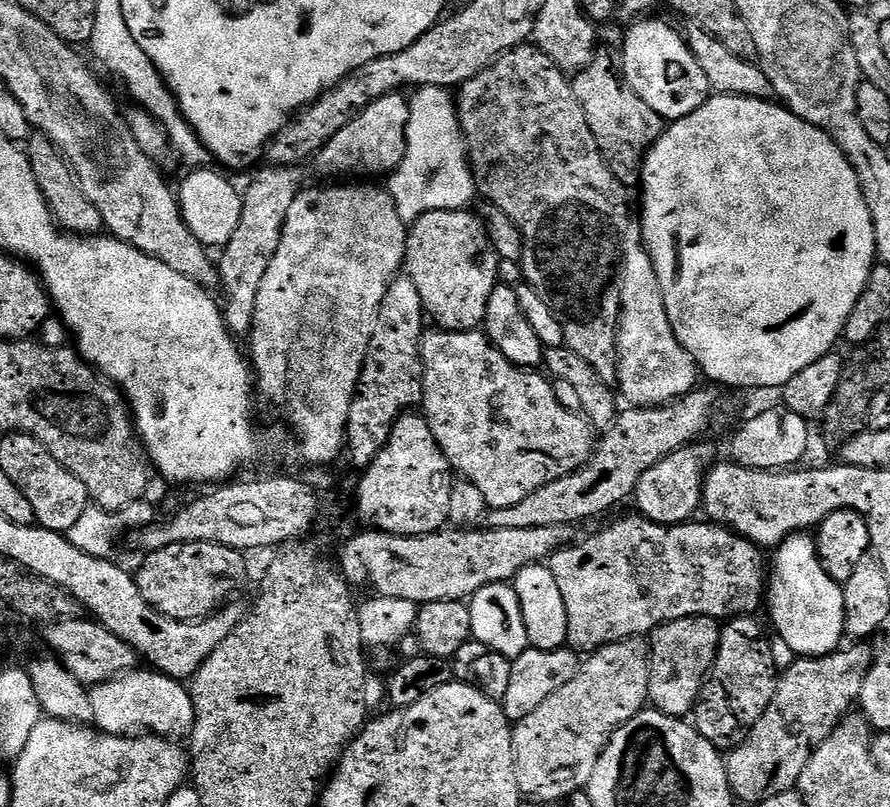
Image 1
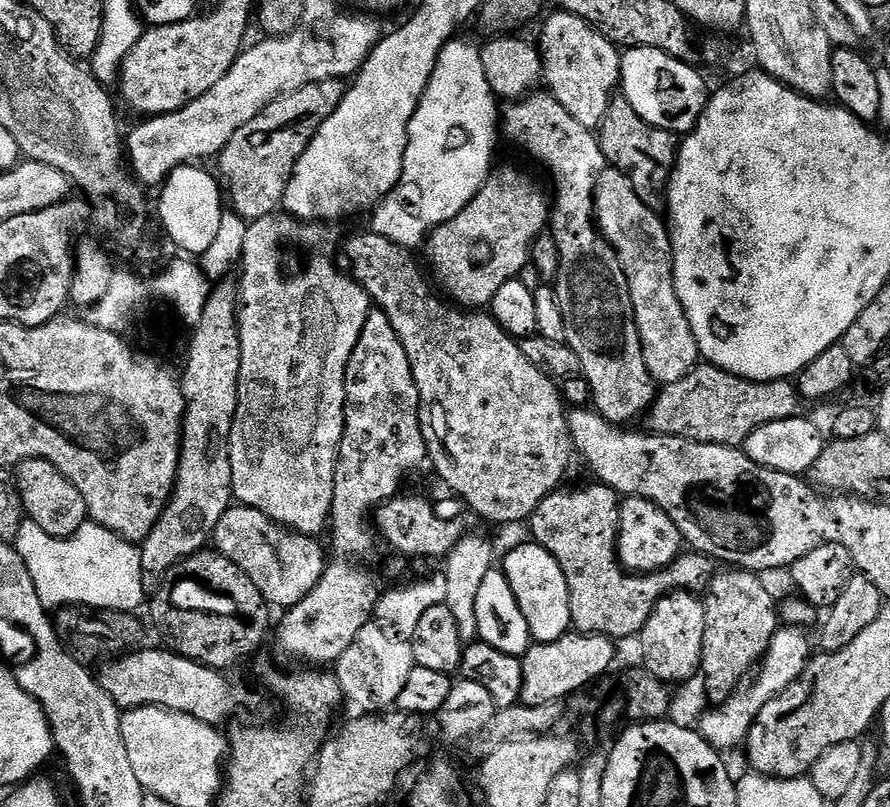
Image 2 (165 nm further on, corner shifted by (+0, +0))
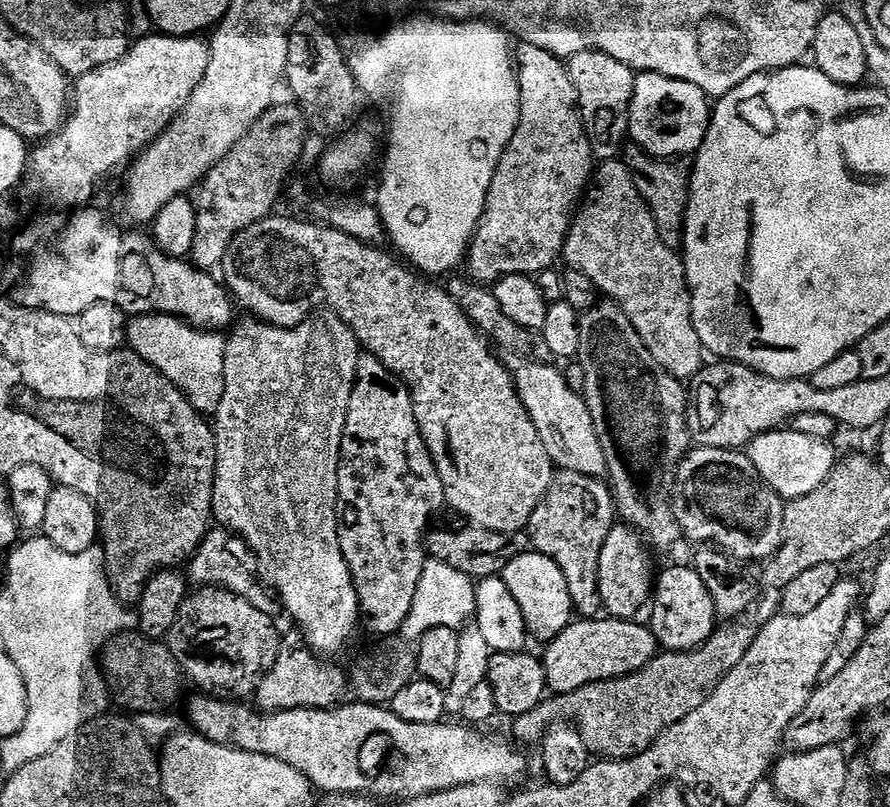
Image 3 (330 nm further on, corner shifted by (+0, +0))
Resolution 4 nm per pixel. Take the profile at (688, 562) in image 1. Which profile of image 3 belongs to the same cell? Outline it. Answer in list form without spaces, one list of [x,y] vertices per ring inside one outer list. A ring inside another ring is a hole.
[[[560,470],[527,526],[528,543],[550,558],[566,578],[570,602],[581,617],[592,618],[601,611],[599,594],[599,555],[618,513],[612,489],[603,479]]]

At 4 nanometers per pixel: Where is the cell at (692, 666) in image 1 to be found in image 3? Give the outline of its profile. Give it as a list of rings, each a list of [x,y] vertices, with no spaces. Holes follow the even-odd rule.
[[[695,567],[668,568],[654,580],[654,595],[650,601],[652,620],[650,627],[657,645],[666,652],[689,652],[712,637],[718,627],[714,598],[706,590],[706,582],[697,574]]]

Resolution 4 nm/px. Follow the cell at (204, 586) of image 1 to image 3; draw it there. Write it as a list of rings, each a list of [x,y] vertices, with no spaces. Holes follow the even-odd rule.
[[[200,586],[195,589],[191,594],[187,595],[182,602],[181,609],[178,610],[177,620],[174,622],[172,629],[166,635],[166,643],[174,654],[174,658],[180,663],[180,670],[184,673],[189,681],[192,680],[197,684],[197,689],[203,690],[208,694],[219,694],[224,698],[248,698],[255,693],[257,686],[262,682],[262,678],[274,666],[274,662],[278,658],[278,650],[280,649],[280,641],[282,639],[282,632],[276,629],[276,624],[259,608],[256,604],[251,604],[244,596],[239,596],[239,591],[223,586]]]

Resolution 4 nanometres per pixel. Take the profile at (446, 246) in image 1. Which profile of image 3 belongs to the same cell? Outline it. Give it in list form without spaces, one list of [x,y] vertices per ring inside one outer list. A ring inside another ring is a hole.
[[[522,43],[515,45],[514,63],[520,87],[520,121],[490,182],[488,201],[466,257],[467,275],[485,286],[495,285],[497,280],[507,276],[532,276],[551,269],[555,260],[561,259],[574,219],[574,206],[581,203],[594,175],[592,143],[577,107],[579,94],[571,81],[567,63],[546,50],[538,50],[538,46]]]

